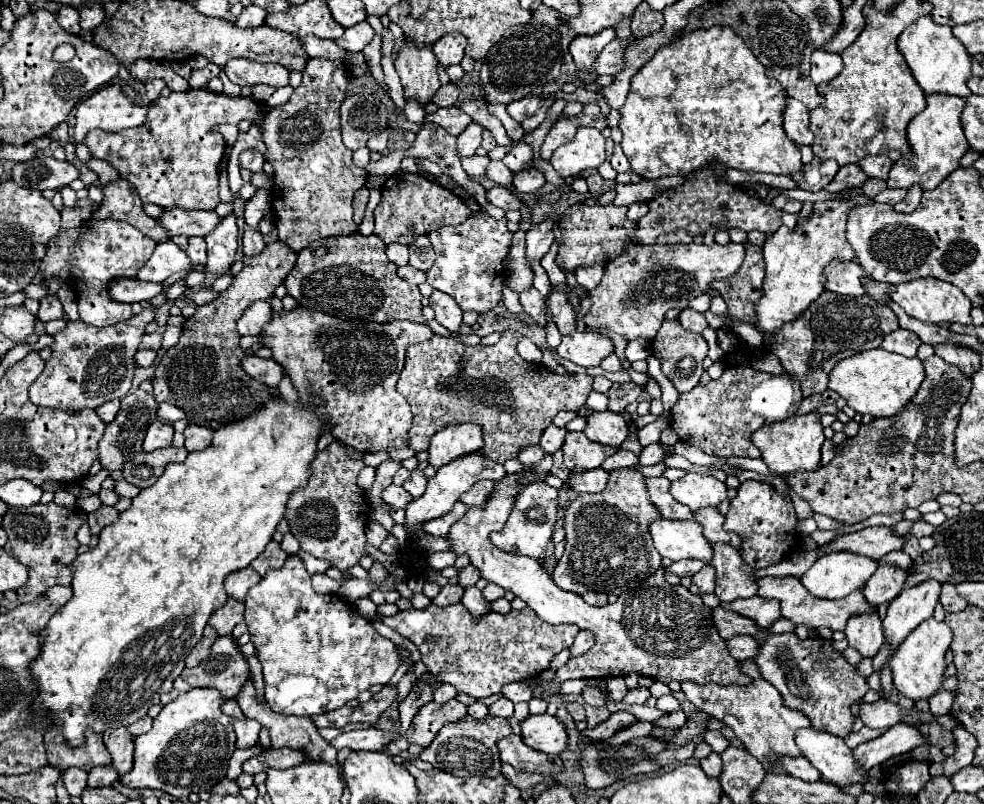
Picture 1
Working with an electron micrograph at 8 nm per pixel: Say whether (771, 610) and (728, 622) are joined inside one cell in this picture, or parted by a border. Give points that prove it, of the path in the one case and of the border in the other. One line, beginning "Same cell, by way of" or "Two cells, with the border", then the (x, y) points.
Two cells, with the border (721, 606), (726, 611), (733, 611), (738, 615), (752, 619), (761, 630)

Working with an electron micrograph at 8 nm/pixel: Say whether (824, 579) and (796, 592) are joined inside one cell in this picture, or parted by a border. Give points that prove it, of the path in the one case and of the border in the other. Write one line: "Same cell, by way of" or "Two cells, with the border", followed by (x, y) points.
Two cells, with the border (800, 578), (802, 585), (812, 595), (822, 599), (841, 599), (847, 597), (852, 591), (862, 590)

